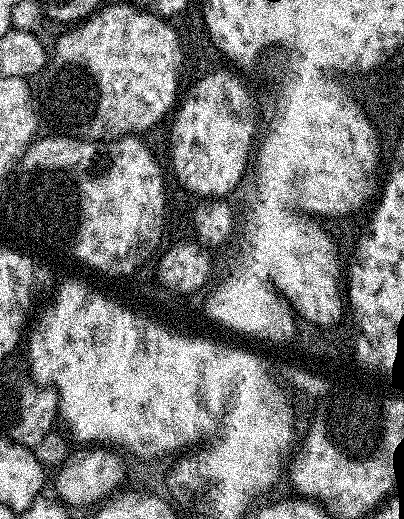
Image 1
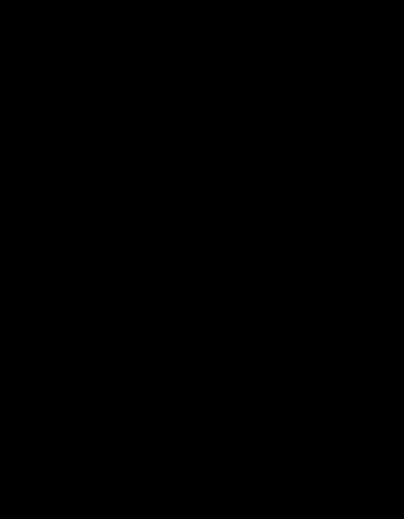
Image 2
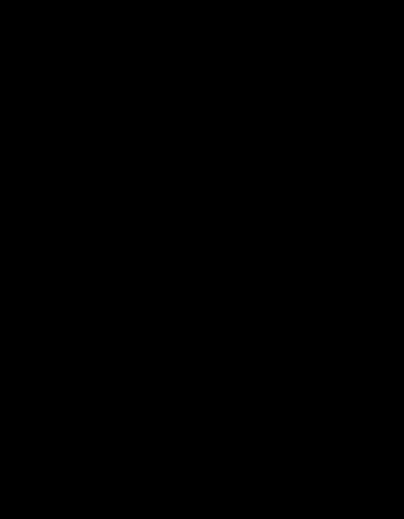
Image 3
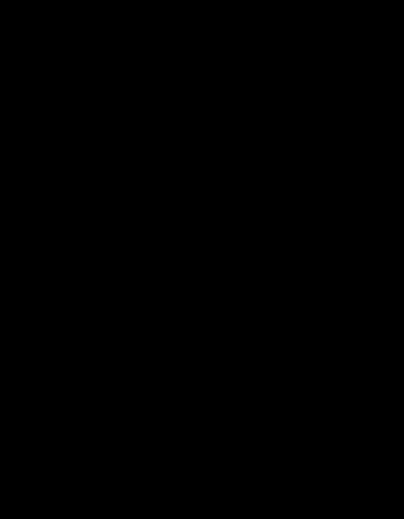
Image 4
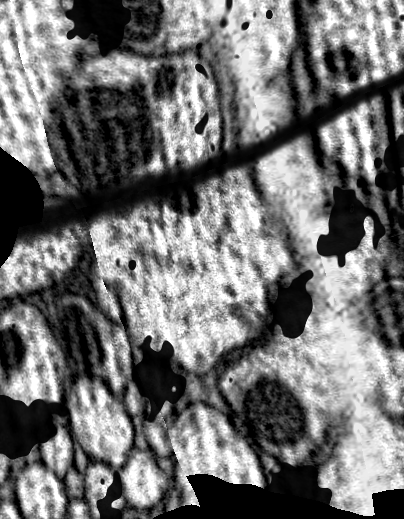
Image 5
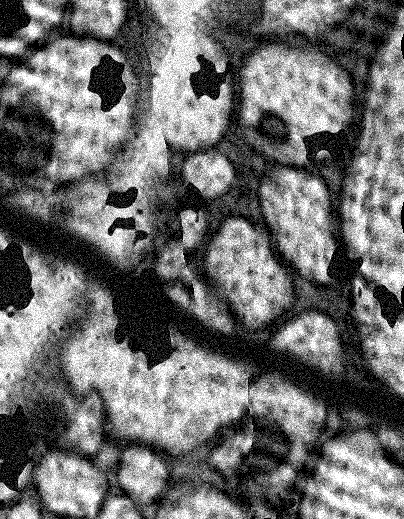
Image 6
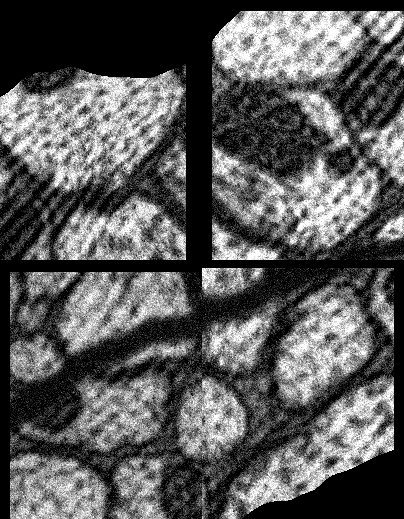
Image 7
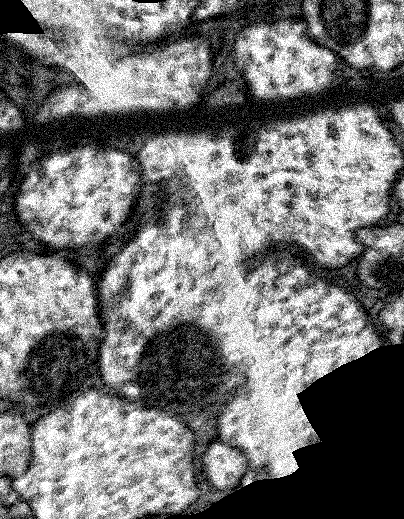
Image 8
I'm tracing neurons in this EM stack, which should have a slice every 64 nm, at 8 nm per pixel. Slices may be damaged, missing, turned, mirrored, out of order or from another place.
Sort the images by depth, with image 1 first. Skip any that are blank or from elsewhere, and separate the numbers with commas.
1, 7, 5, 6, 8

